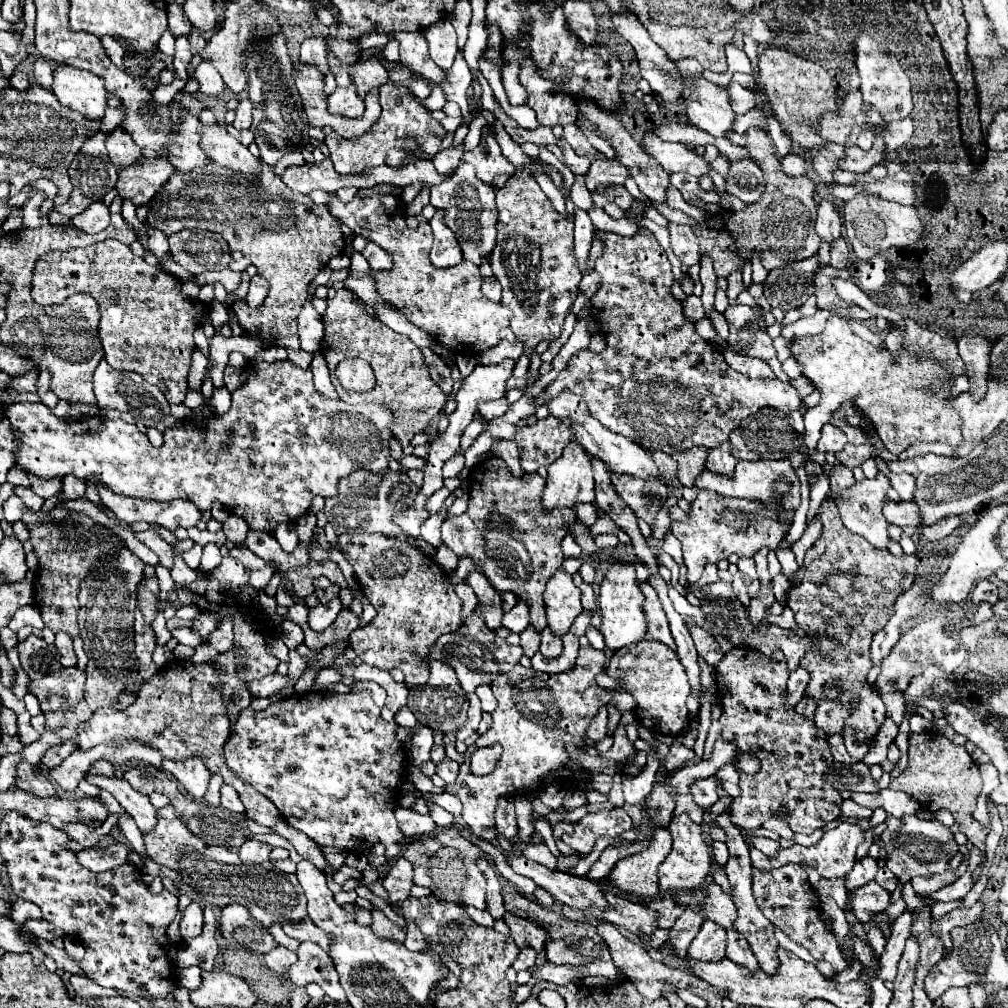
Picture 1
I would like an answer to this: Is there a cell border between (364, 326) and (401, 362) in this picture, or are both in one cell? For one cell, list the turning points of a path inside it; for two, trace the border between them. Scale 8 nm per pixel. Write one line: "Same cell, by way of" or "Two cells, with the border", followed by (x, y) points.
Same cell, by way of (386, 341)

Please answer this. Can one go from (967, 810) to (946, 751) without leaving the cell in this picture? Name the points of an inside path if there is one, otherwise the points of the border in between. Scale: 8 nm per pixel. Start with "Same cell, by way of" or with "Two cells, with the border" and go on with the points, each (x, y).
Same cell, by way of (955, 781)

